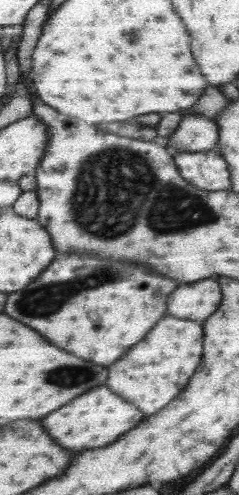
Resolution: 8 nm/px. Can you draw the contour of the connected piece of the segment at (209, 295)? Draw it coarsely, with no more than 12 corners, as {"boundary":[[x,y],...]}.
{"boundary":[[211,279],[169,293],[167,314],[201,323],[215,311]]}

